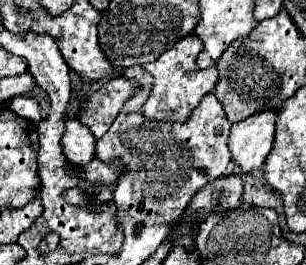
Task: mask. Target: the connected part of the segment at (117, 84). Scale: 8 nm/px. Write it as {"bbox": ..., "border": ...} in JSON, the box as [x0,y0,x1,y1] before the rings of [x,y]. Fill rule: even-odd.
{"bbox":[79,76,139,138],"border":[[[123,76],[105,80],[103,86],[93,92],[91,96],[85,96],[79,102],[79,120],[93,132],[95,138],[103,138],[103,134],[111,128],[115,122],[119,110],[123,104],[139,90],[139,82],[127,80]],[[87,100],[87,110],[83,110],[83,102]]]}

